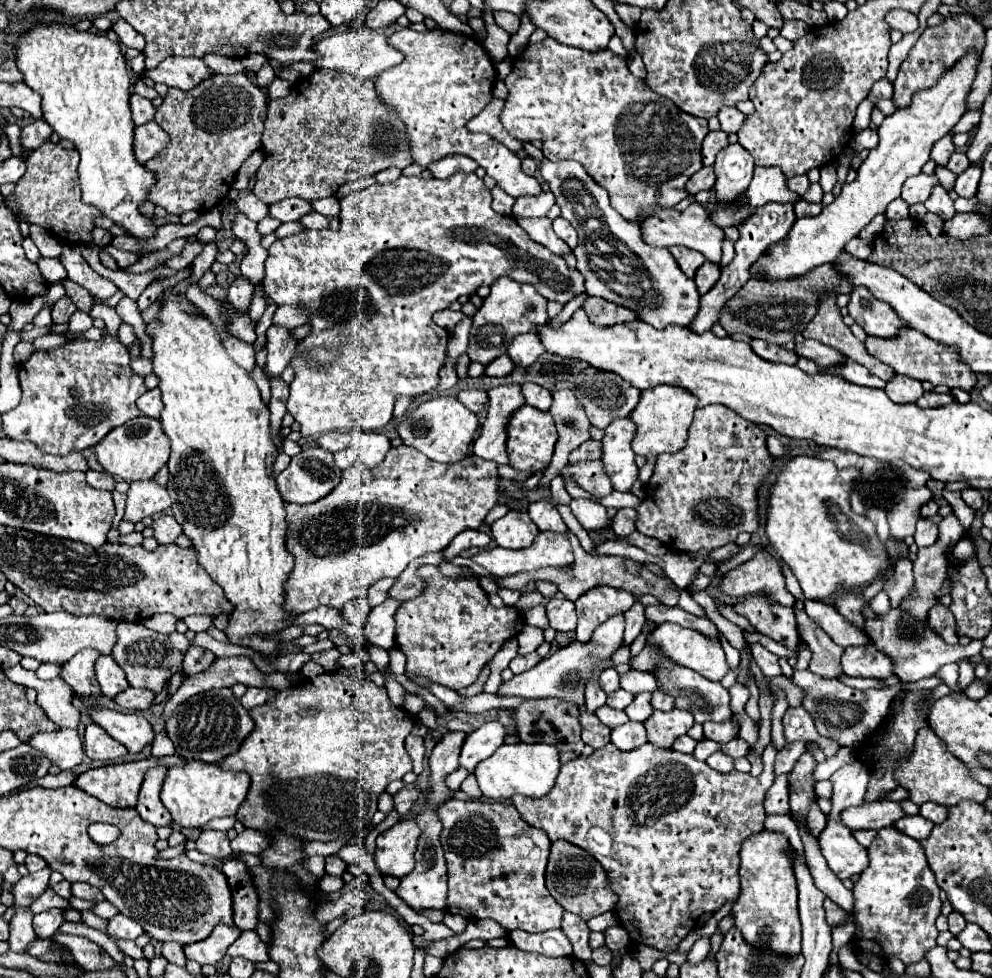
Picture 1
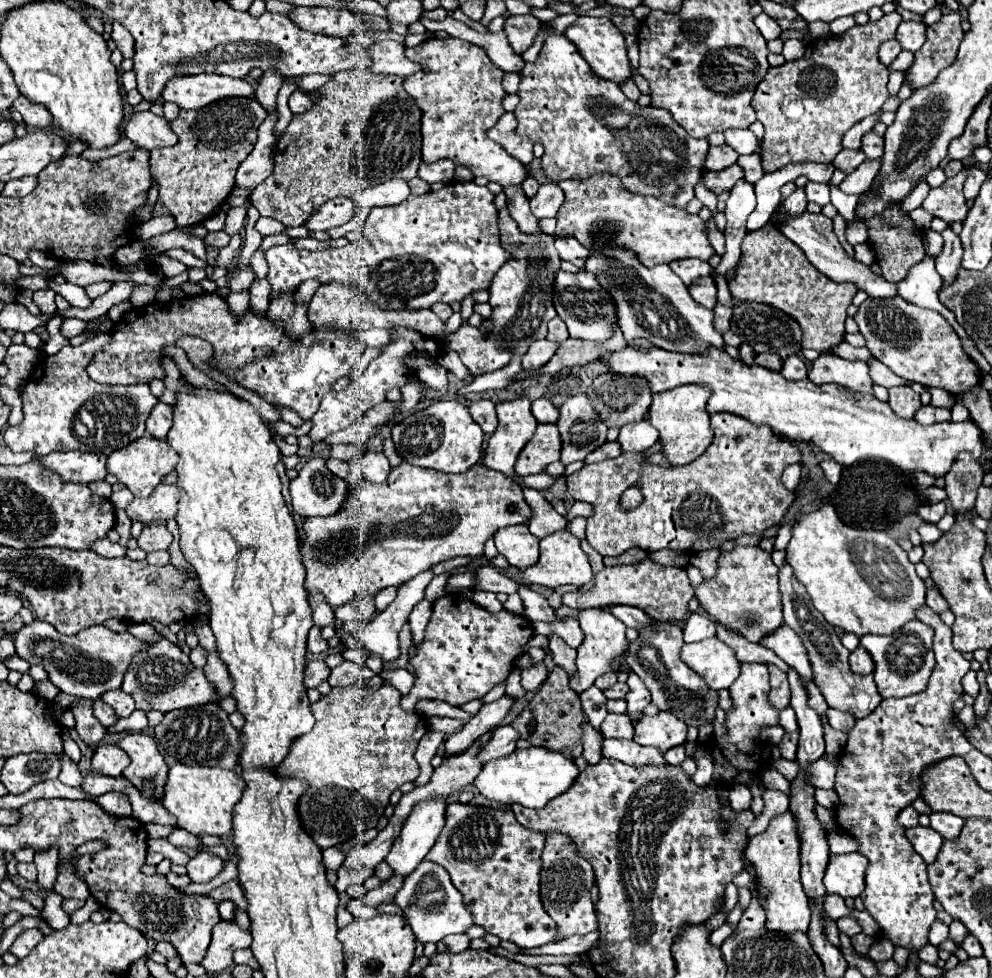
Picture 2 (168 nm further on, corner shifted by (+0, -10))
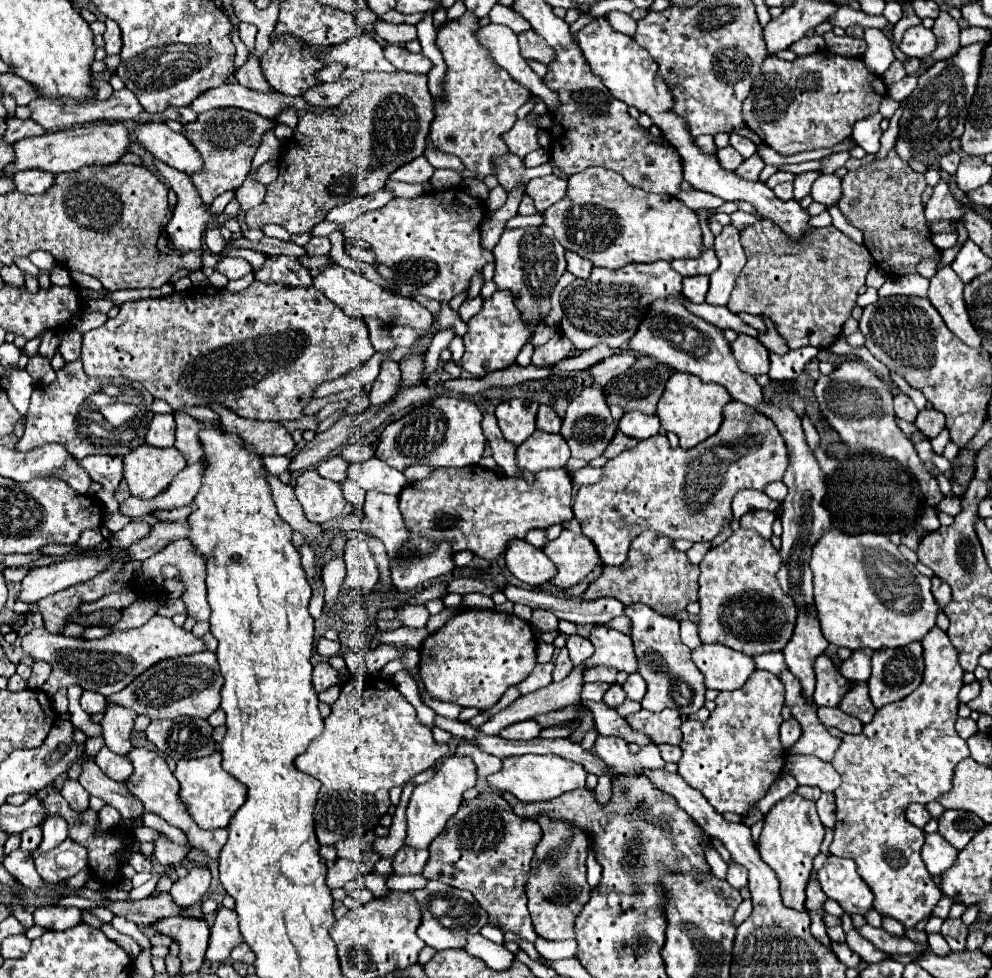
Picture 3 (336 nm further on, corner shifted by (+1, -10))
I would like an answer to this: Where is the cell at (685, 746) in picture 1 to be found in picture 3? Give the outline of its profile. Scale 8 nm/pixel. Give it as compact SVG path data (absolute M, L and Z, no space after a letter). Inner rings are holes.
M659 744L659 752L663 756L665 762L679 762L681 760L681 748L679 746L667 746L667 744Z

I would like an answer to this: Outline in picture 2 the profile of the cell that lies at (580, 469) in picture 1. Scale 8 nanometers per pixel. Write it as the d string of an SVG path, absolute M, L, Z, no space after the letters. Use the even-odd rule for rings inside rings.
M726 412L712 414L710 426L714 432L710 448L684 468L658 468L646 464L642 454L622 454L620 458L610 458L598 464L584 464L578 472L566 476L568 494L574 500L596 506L594 516L588 518L586 526L586 540L594 550L598 550L602 556L618 556L630 548L642 548L646 552L670 548L676 552L694 554L700 550L718 548L726 540L734 540L742 534L764 534L782 520L794 500L794 492L784 488L780 476L788 464L800 462L798 446L774 434L768 426L750 424L748 420ZM634 484L642 488L644 502L634 510L620 510L620 494Z

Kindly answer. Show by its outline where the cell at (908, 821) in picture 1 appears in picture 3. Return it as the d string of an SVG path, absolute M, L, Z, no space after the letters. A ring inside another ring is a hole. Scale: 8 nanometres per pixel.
M927 834L923 844L923 862L929 874L943 874L951 864L955 864L959 850L953 848L941 834Z

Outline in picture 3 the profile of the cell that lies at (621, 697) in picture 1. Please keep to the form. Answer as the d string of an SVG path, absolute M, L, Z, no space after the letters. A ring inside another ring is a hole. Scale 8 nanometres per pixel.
M611 684L611 688L609 688L609 690L605 692L605 696L603 696L603 702L605 702L609 708L615 708L615 706L623 704L625 698L627 698L627 696L625 696L625 692L623 692L623 686Z

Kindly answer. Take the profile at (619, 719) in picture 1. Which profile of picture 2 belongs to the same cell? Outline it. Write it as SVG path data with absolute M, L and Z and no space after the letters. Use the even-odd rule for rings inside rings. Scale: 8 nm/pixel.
M608 714L600 726L604 738L626 738L632 740L634 724L626 714Z

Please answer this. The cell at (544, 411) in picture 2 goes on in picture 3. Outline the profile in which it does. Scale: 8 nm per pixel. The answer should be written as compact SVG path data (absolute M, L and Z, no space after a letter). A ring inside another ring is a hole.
M539 406L537 428L543 432L549 432L549 434L559 434L561 418L555 414L555 410L551 406Z

